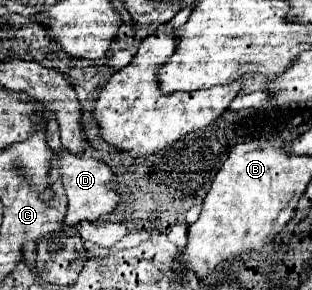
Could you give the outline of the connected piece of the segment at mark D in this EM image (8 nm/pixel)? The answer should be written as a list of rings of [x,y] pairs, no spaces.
[[[63,155],[63,157],[55,157],[51,161],[51,179],[63,179],[63,185],[65,185],[65,193],[67,193],[67,201],[69,201],[69,207],[67,207],[67,215],[65,215],[65,225],[67,227],[75,227],[77,223],[81,221],[97,221],[99,217],[111,213],[117,203],[121,201],[119,193],[111,187],[107,187],[111,181],[113,181],[113,171],[93,159],[93,157],[79,157],[79,155]]]

